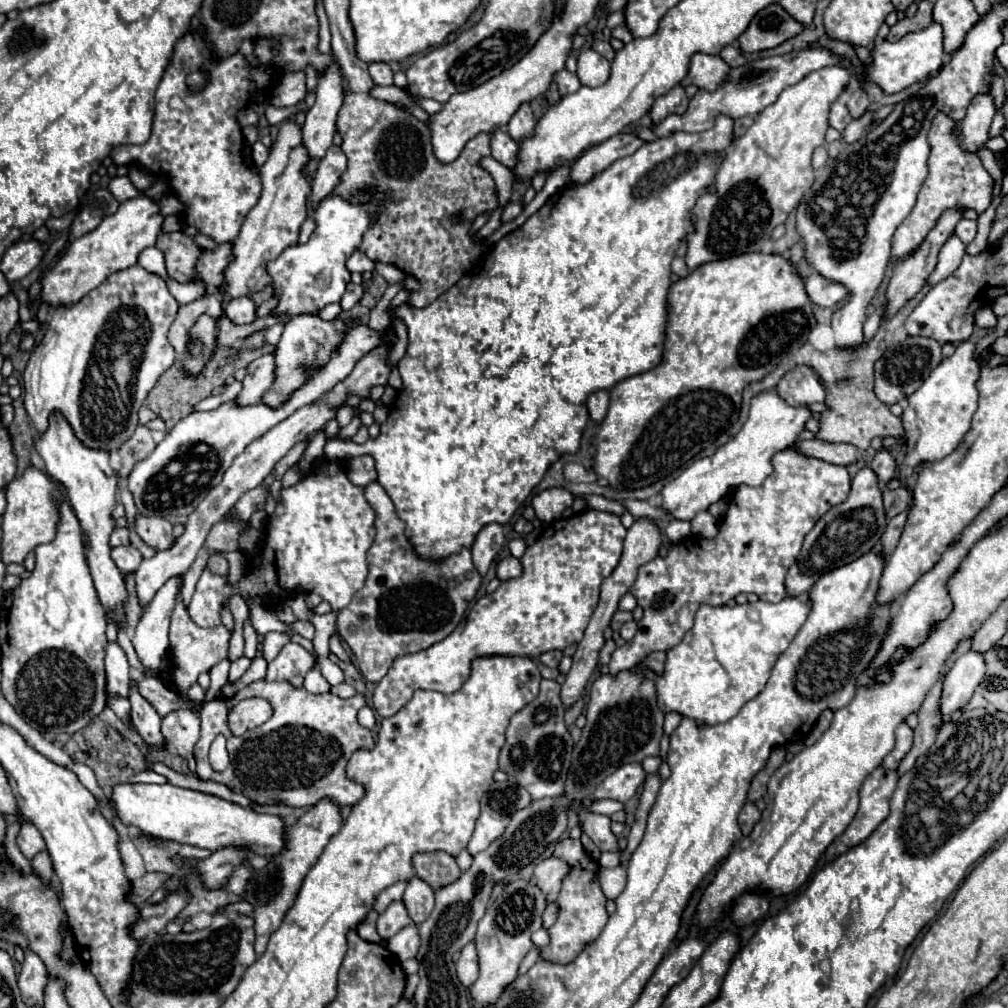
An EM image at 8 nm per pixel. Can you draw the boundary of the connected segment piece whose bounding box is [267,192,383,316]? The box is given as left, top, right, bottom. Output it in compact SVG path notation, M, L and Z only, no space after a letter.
M375 192L373 196L373 202L355 206L337 196L329 196L319 202L313 216L317 228L311 234L309 242L283 250L281 256L267 266L273 278L273 288L281 294L281 302L273 312L285 312L289 316L301 312L317 314L323 306L341 300L345 286L351 278L351 272L345 268L345 260L361 244L363 232L371 226L373 214L381 210L379 202L383 196Z

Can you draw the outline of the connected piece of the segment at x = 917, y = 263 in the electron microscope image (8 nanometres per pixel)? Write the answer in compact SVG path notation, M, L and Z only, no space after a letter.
M947 210L943 212L943 216L937 220L937 226L927 234L927 238L923 240L923 244L903 262L899 262L893 270L893 276L889 280L889 286L885 290L885 304L883 304L883 320L891 320L899 308L903 308L925 284L927 284L927 278L933 274L935 266L937 266L937 256L939 256L939 250L941 246L945 244L945 240L953 234L955 230L955 224L961 220L963 212L961 210Z

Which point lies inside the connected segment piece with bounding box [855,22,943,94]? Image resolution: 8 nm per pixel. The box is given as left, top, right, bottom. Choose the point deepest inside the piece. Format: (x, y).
(895, 66)

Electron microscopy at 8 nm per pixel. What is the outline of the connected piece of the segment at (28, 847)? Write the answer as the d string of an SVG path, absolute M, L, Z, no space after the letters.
M23 822L21 832L17 836L17 844L19 844L19 848L27 860L33 860L33 856L37 852L45 850L45 840L43 840L41 832L31 822Z

